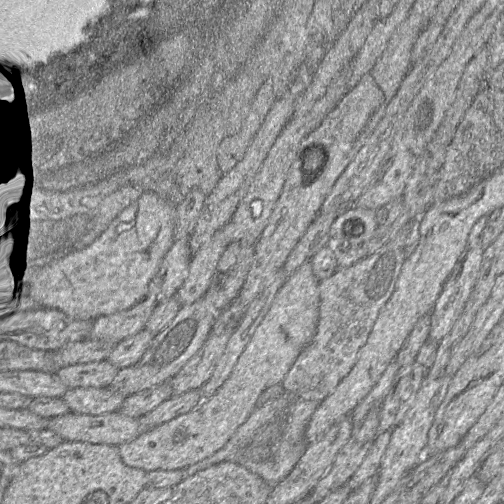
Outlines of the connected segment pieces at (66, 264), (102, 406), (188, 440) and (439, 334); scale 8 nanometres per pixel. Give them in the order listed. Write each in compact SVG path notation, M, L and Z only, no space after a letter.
M145 192L125 208L90 246L39 268L32 278L22 281L14 289L22 292L37 308L59 310L72 319L94 320L129 309L146 297L150 281L174 243L174 213L175 206L153 192Z
M243 242L229 244L217 261L211 284L205 295L192 304L181 306L175 318L156 333L141 359L134 365L119 368L109 386L66 391L62 399L67 404L69 412L97 415L117 411L127 396L169 381L202 347L219 312L237 297L253 260L254 248L255 246Z
M307 260L278 290L231 374L216 393L191 411L118 445L124 463L146 472L185 469L222 449L255 410L260 394L270 386L282 384L299 354L315 336L319 319L319 285L311 262Z
M482 216L473 224L466 246L455 264L450 276L444 283L442 291L439 294L434 306L429 312L430 329L428 338L433 341L439 343L442 338L449 333L455 321L461 314L470 292L476 282L478 272L480 270L483 251L485 249L481 243L481 233L487 221L488 216Z

